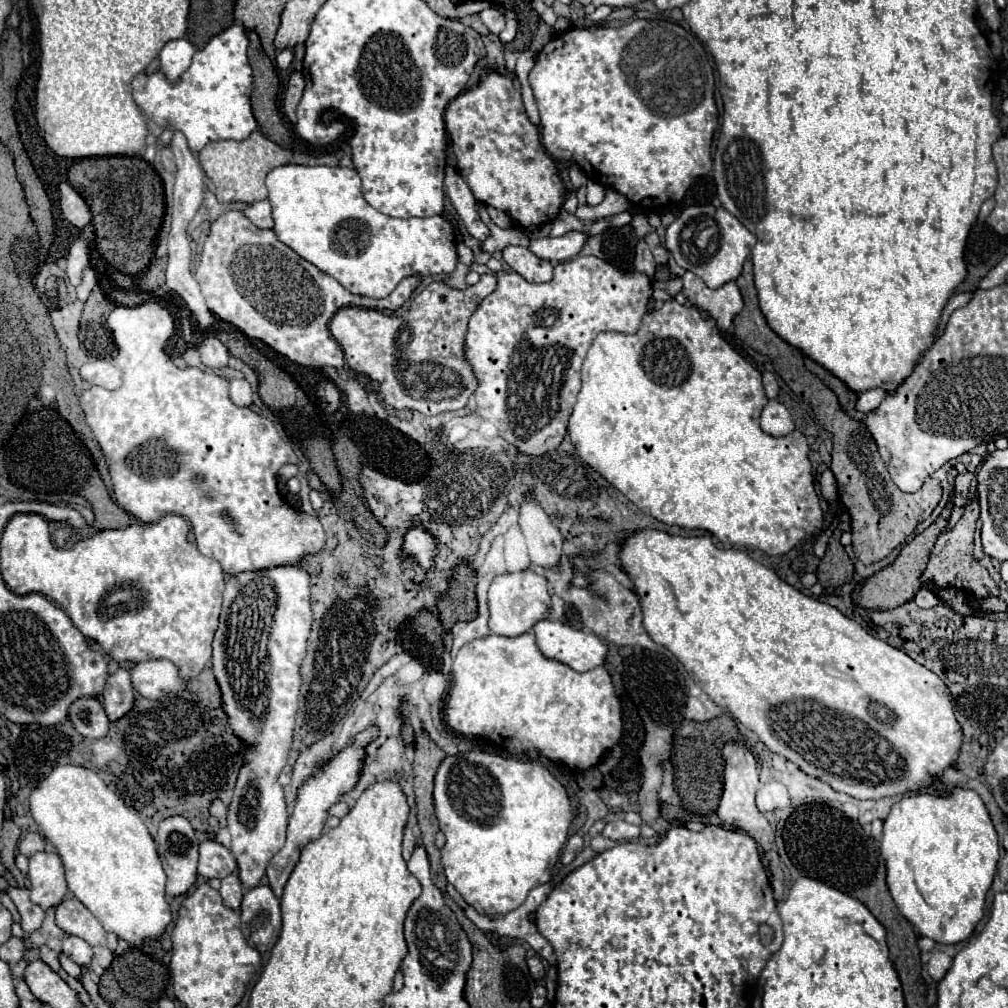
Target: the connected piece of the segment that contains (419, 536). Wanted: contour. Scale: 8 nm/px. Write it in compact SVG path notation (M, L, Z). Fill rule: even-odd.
M413 523L405 533L403 533L403 545L401 545L401 555L403 557L413 557L413 563L431 569L435 563L435 557L439 553L439 541L429 533L421 523Z

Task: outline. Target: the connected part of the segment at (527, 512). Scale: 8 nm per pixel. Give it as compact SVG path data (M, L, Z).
M525 499L519 509L519 525L527 539L531 563L545 569L559 567L563 537L537 501Z

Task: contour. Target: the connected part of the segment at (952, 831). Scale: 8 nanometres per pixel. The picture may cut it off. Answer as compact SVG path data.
M953 787L949 795L933 795L927 791L905 795L891 807L885 819L881 857L887 863L887 885L899 913L909 919L923 937L931 937L939 943L959 943L973 933L973 927L985 913L985 895L993 883L999 859L997 831L985 803L975 791Z

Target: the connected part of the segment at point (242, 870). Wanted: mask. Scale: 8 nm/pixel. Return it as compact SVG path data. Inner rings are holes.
M301 559L297 565L279 565L279 567L261 569L261 571L247 571L247 573L239 573L239 575L233 575L233 577L227 579L227 587L225 587L225 593L223 593L223 609L221 609L219 629L217 629L215 641L213 641L213 673L215 673L215 679L219 683L219 687L221 687L221 693L223 693L223 709L227 713L227 717L229 717L229 725L231 725L233 733L239 739L243 739L245 745L247 745L247 753L245 753L245 763L247 765L241 767L241 773L239 773L239 779L237 779L237 785L235 785L235 795L233 795L233 801L229 805L229 813L227 813L227 827L229 827L229 833L233 837L233 841L231 841L231 853L233 853L237 865L239 865L239 879L241 879L241 885L245 889L253 889L253 887L259 885L261 877L265 875L269 859L283 847L285 835L287 835L287 823L289 823L287 805L285 805L285 799L283 799L283 791L281 791L281 787L277 783L277 777L279 777L281 769L287 763L287 751L291 747L291 735L293 735L295 713L297 713L297 697L299 697L299 685L301 685L299 667L301 667L301 661L305 657L305 647L307 647L309 631L311 631L311 607L309 607L307 559Z

